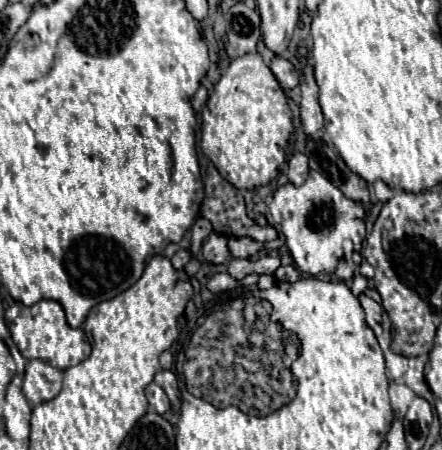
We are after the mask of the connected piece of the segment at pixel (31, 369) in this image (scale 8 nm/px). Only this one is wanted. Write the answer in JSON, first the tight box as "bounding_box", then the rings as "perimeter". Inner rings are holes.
{"bounding_box":[22,361,62,405],"perimeter":[[[28,361],[24,373],[22,391],[30,405],[38,405],[54,399],[62,389],[62,371],[44,363],[44,361]]]}

